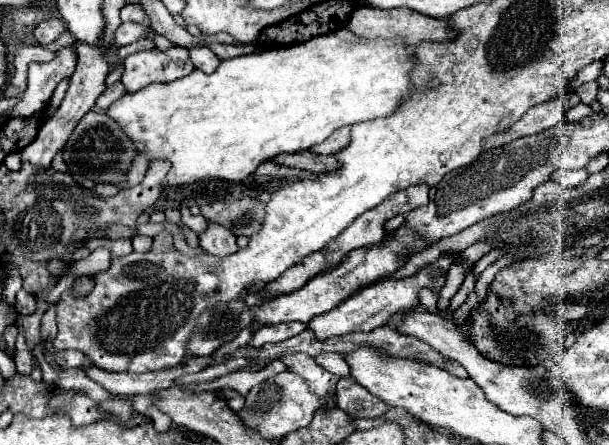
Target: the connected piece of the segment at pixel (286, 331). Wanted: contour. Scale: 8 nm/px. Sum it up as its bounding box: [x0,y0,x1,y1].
[250,323,308,347]

